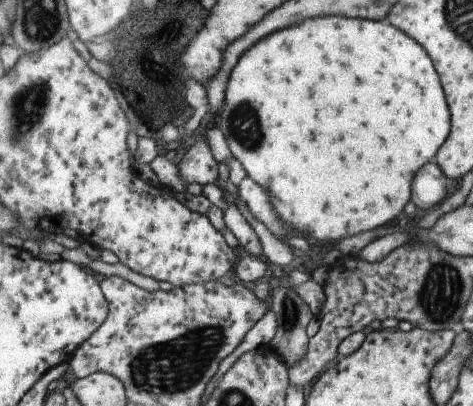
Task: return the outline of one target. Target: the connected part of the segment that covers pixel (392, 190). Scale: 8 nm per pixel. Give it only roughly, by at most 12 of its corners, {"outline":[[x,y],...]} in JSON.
{"outline":[[387,21],[273,32],[220,129],[294,235],[403,214],[443,85]]}

